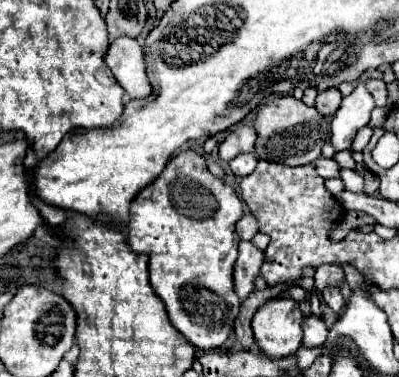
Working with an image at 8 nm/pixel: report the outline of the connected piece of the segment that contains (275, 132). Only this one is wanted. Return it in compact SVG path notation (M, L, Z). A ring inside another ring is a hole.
M291 94L277 96L265 102L257 112L255 130L257 130L257 144L255 144L257 158L265 158L271 162L285 162L289 166L313 164L317 158L321 158L321 148L331 138L329 120L323 114L319 114L315 106L305 106Z

